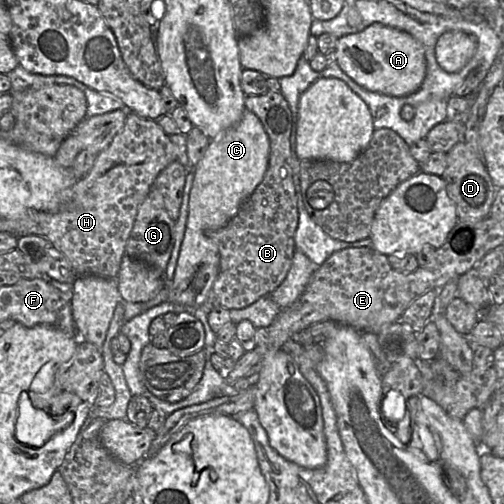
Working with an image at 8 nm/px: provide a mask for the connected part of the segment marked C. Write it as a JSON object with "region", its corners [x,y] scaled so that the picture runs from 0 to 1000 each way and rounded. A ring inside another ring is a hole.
{"region":[[[486,214],[478,238],[437,262],[415,280],[399,317],[385,333],[385,357],[373,403],[373,433],[367,468],[339,560],[331,560],[333,599],[369,609],[393,611],[411,591],[437,536],[433,486],[409,468],[409,456],[431,458],[442,452],[474,419],[520,359],[534,323],[534,274],[512,232]]]}

